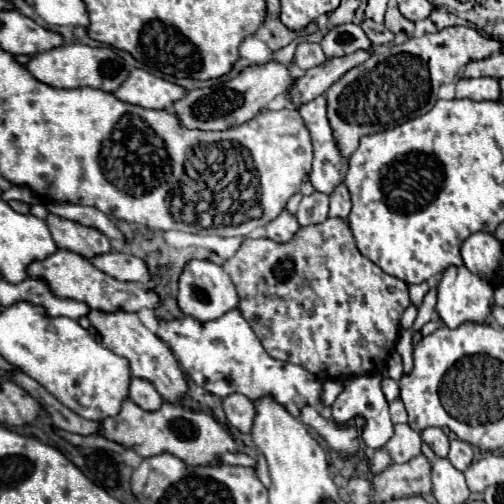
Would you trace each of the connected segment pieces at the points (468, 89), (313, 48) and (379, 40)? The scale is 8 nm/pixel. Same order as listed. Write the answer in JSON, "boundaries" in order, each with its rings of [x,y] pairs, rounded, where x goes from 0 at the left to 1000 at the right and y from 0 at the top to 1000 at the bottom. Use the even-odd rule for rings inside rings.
{"boundaries":[[[[976,155],[952,159],[909,159],[905,194],[933,194],[933,198],[988,198],[992,175],[988,163]]],[[[595,87],[587,99],[587,131],[595,139],[615,139],[647,123],[647,111],[635,87]]],[[[722,40],[714,48],[726,63],[726,71],[746,87],[746,91],[770,91],[782,83],[782,67],[762,52],[762,48],[746,48],[738,40]]]]}

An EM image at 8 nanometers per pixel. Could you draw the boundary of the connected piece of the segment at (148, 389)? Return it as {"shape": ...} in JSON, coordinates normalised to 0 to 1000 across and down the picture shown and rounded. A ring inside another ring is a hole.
{"shape":[[[262,750],[258,794],[290,817],[310,817],[321,806],[321,790],[310,778],[310,770],[294,754],[278,754],[278,750]]]}

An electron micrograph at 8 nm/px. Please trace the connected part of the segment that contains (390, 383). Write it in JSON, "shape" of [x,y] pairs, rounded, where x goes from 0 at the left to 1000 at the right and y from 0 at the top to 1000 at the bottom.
{"shape":[[[762,750],[762,754],[758,754],[758,778],[762,778],[766,794],[790,794],[790,790],[794,790],[790,758],[782,758],[778,750]]]}

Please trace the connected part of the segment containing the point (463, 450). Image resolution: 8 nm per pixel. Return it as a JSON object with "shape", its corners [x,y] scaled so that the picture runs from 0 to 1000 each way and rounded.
{"shape":[[[897,873],[893,877],[893,901],[889,901],[889,913],[897,917],[901,929],[909,929],[913,937],[921,937],[937,913],[940,913],[940,897],[937,897],[937,885],[921,873]]]}

